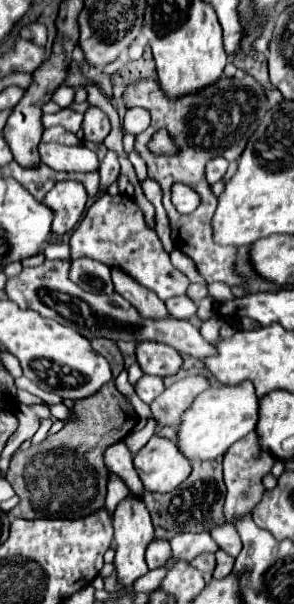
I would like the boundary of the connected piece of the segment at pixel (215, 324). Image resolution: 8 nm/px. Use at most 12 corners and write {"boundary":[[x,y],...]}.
{"boundary":[[218,315],[202,321],[200,334],[209,342],[219,337],[223,319]]}

